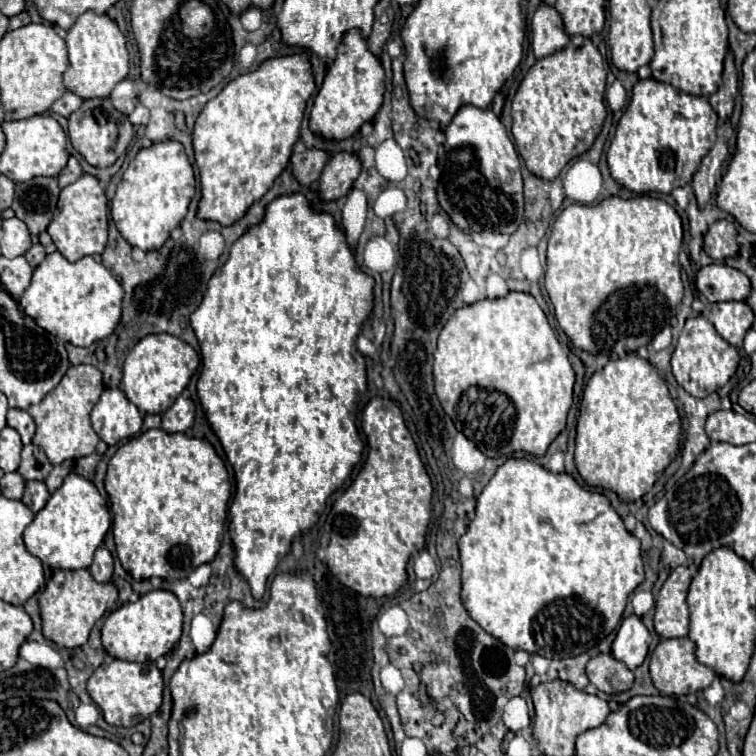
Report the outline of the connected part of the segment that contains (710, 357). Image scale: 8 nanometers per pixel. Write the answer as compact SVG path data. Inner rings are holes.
M695 316L685 322L685 328L679 334L675 352L671 356L671 370L677 384L685 392L689 392L693 398L705 398L707 394L717 392L729 382L729 378L737 370L739 360L741 360L739 352L715 332L713 324L703 316Z

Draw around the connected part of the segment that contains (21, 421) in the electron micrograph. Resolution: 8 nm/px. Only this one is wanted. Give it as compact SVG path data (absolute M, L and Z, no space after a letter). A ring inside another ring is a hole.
M9 410L7 412L7 426L15 428L21 434L23 444L29 444L35 432L35 424L33 418L25 412L25 410Z

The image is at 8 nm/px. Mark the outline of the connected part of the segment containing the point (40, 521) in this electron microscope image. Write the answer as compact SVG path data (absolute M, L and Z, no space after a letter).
M69 474L59 490L47 500L47 504L35 514L35 520L25 528L23 540L29 554L37 556L49 568L81 570L89 568L93 554L111 528L111 514L107 502L101 498L93 482L79 474Z

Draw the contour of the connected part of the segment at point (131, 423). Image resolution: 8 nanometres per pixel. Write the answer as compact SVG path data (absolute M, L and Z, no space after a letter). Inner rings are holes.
M105 388L91 412L91 424L97 436L113 446L141 430L143 416L119 388Z

